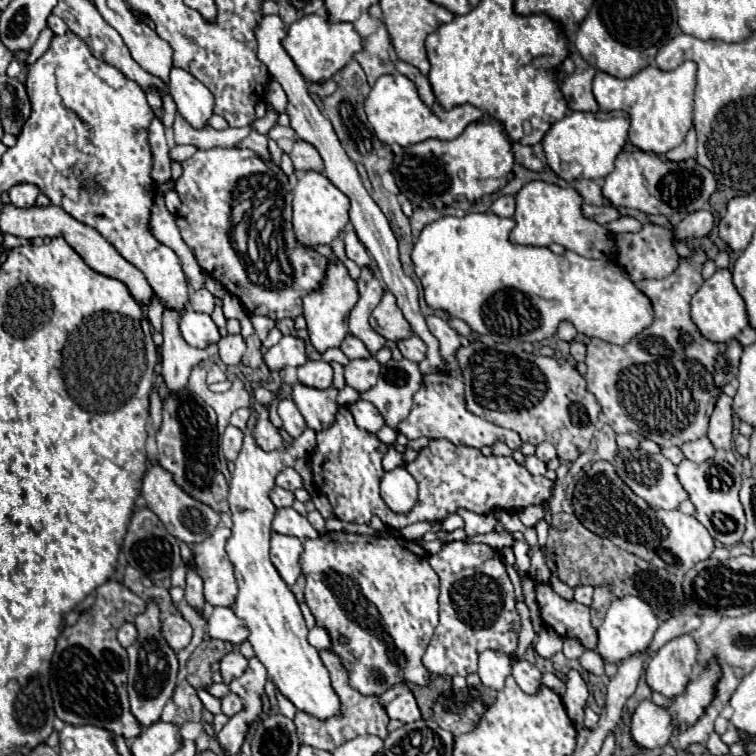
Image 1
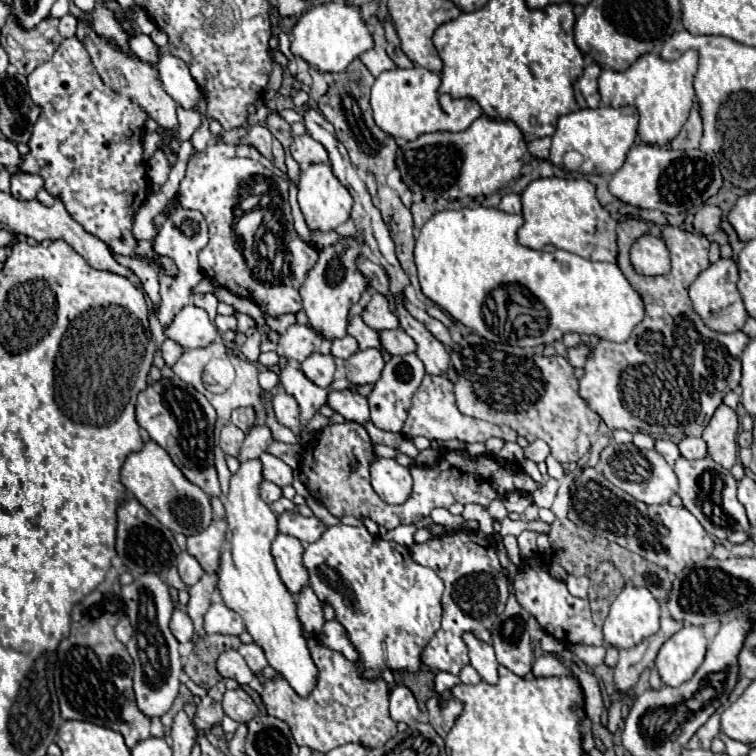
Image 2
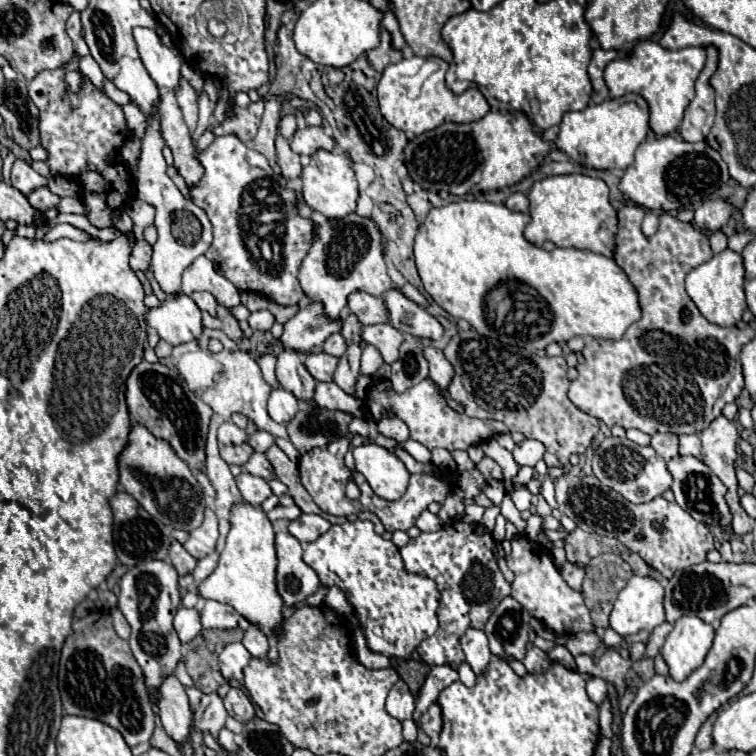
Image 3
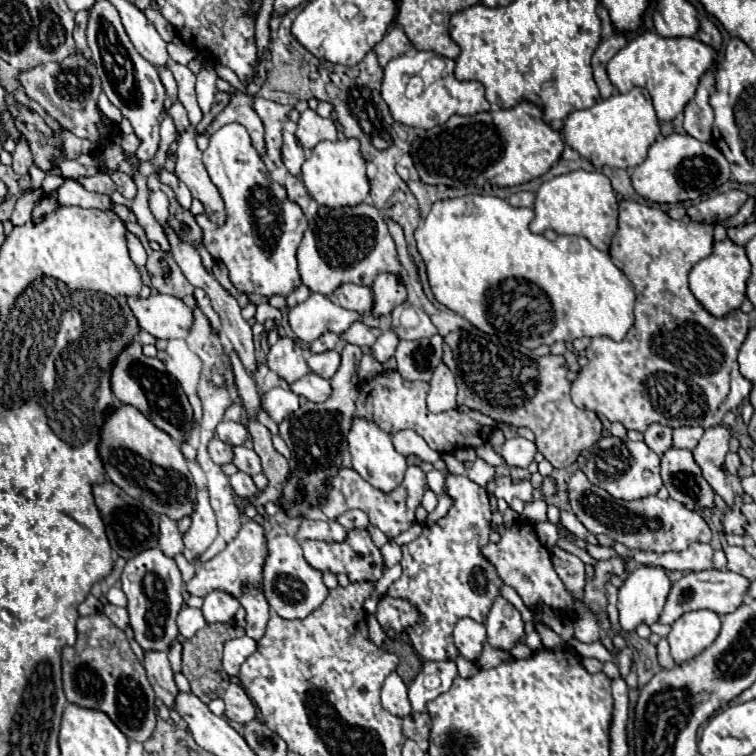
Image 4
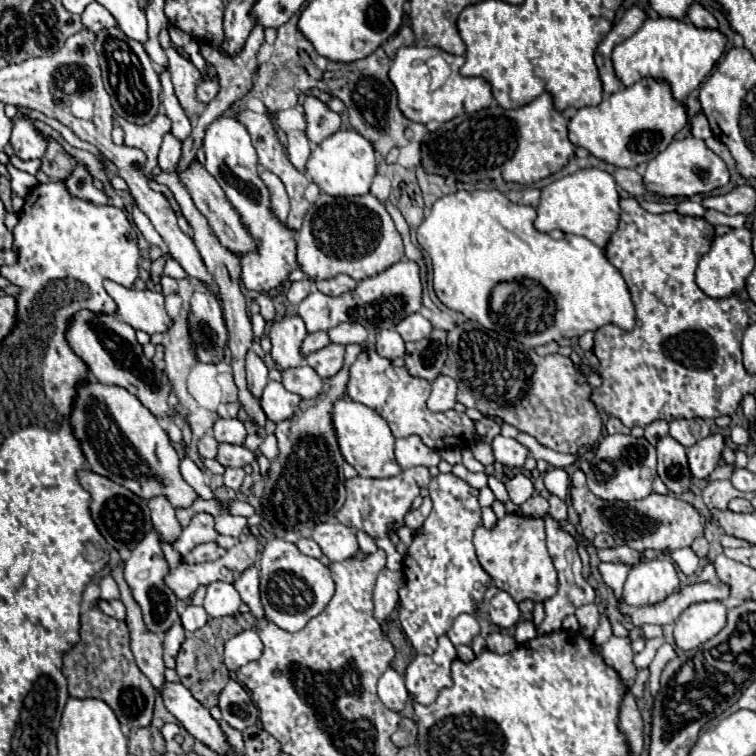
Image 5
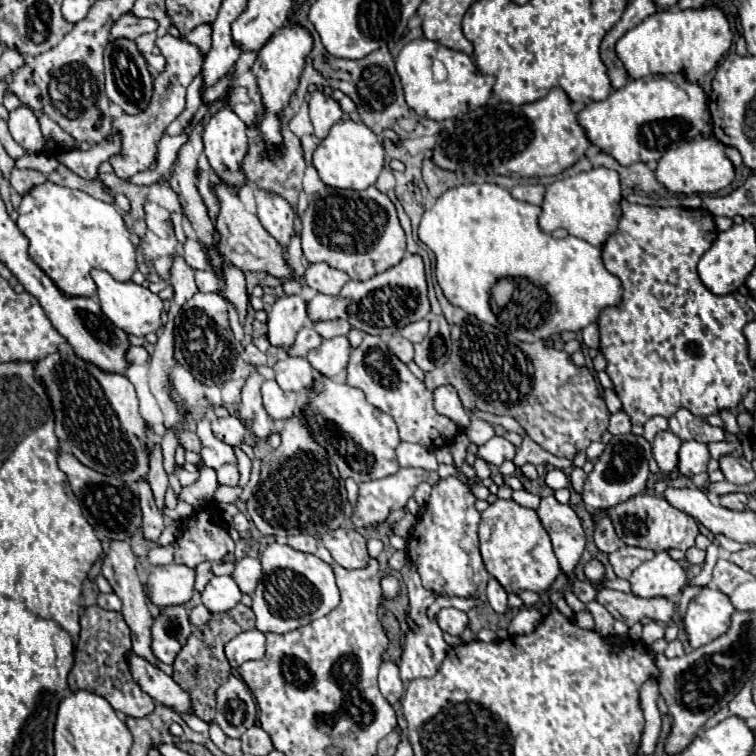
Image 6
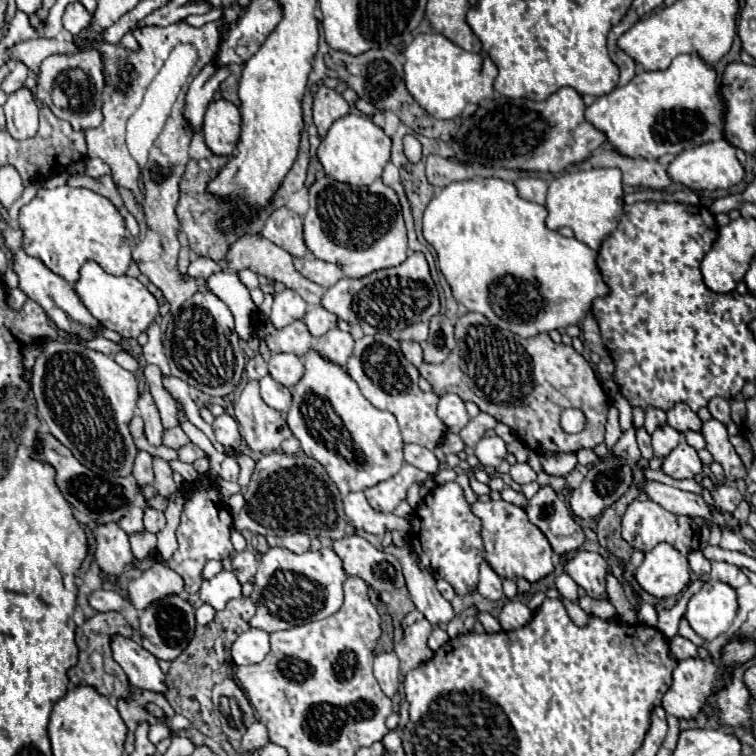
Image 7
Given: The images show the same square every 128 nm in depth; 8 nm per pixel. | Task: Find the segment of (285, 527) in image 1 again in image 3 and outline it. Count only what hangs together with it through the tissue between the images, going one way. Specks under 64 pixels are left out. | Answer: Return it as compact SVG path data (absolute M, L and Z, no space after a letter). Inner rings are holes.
M302 514L300 518L292 520L288 526L288 532L292 536L296 536L300 542L314 542L318 536L322 536L324 532L328 532L332 524L328 520L324 520L318 514Z

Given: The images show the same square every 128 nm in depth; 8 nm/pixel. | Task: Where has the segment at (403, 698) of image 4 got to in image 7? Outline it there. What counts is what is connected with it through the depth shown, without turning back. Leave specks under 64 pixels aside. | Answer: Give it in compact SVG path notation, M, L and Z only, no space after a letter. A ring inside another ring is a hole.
M380 652L374 660L374 676L376 676L382 692L388 698L392 698L400 688L398 656L394 652Z

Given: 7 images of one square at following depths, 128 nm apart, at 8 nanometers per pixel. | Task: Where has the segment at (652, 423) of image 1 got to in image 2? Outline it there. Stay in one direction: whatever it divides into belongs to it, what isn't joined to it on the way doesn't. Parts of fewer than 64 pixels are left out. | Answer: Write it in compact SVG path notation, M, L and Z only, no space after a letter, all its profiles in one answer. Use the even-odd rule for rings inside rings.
M638 218L618 222L618 266L642 296L646 316L634 328L628 342L596 342L592 356L586 360L584 376L580 378L580 396L610 430L638 430L652 438L670 436L670 440L680 442L688 436L702 436L714 410L722 404L730 370L740 368L740 354L750 338L744 332L722 334L710 330L692 308L688 288L710 266L710 242L704 236L666 226L662 234L670 250L672 270L664 276L642 276L634 272L628 258L630 246L638 236L648 232L646 222ZM632 366L648 366L650 372L624 372Z

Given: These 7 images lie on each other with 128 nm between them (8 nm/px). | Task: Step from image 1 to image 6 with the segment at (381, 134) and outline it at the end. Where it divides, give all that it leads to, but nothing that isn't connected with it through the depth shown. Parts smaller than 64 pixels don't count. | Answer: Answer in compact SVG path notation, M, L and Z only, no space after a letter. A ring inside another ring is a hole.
M426 38L408 42L400 50L400 54L396 58L396 72L398 72L402 88L404 88L406 104L418 116L430 118L430 120L436 120L436 122L446 120L446 118L454 118L458 114L464 114L466 110L473 111L486 105L492 95L494 86L492 76L488 76L488 74L478 76L476 74L474 60L468 54L450 50L442 44L426 40ZM446 74L448 74L448 78L446 78ZM434 80L440 82L440 84L436 84Z

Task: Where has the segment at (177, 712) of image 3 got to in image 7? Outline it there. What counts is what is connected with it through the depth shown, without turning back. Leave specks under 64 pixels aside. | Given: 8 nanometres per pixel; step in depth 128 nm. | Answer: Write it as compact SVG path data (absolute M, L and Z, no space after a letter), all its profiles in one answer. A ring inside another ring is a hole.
M118 524L96 526L92 532L98 542L94 554L96 564L108 576L110 582L116 582L126 566L134 566L134 554L130 550L128 534Z

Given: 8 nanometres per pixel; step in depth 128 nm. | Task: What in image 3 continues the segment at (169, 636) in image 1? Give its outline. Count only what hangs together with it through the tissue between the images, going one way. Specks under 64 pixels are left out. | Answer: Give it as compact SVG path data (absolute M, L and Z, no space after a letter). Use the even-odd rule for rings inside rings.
M180 606L174 616L174 630L178 632L180 642L190 642L202 630L200 614L194 608Z

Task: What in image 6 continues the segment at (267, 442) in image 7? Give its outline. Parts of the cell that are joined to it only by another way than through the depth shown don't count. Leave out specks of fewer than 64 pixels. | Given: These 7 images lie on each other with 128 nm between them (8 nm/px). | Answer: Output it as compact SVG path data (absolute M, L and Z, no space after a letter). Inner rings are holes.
M252 372L242 388L242 404L240 404L240 418L246 420L248 428L254 436L266 440L272 434L272 418L266 414L262 406L260 386L264 382L264 376L258 372Z

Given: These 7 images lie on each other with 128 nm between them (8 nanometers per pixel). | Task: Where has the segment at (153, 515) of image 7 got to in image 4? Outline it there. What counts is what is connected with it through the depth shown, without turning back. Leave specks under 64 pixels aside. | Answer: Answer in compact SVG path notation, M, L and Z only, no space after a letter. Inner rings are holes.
M150 548L128 560L122 578L122 592L128 598L126 610L130 614L130 628L134 632L136 642L144 652L168 652L170 646L178 638L176 616L182 608L182 574L174 562L174 558L164 556L160 548Z

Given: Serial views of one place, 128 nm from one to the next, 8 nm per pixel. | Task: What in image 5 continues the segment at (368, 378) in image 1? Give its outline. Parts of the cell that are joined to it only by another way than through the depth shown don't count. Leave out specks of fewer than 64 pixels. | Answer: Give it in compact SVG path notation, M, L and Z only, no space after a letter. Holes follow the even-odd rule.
M382 330L376 340L376 352L388 360L404 356L404 340L394 330Z

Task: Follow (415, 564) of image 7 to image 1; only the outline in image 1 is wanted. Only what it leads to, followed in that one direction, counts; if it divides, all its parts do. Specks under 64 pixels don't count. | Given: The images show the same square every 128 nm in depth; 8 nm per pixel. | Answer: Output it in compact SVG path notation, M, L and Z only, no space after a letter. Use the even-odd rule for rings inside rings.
M484 650L478 662L478 676L482 678L482 684L492 690L504 688L504 680L510 676L510 664L510 656L496 650Z

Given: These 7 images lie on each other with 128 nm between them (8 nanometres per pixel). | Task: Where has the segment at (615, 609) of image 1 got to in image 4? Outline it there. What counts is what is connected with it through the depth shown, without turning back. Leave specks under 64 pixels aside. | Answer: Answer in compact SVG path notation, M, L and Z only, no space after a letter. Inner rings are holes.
M638 566L618 590L620 626L626 632L636 630L638 624L652 626L658 622L670 592L670 580L660 566Z

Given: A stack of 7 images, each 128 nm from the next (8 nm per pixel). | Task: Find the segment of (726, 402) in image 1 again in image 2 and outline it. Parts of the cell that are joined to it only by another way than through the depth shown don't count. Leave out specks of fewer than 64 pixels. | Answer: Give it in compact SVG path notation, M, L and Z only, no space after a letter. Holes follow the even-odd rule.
M720 404L712 420L708 422L702 438L708 444L710 458L724 468L732 468L736 462L736 454L738 454L736 432L738 432L736 412L730 406Z

